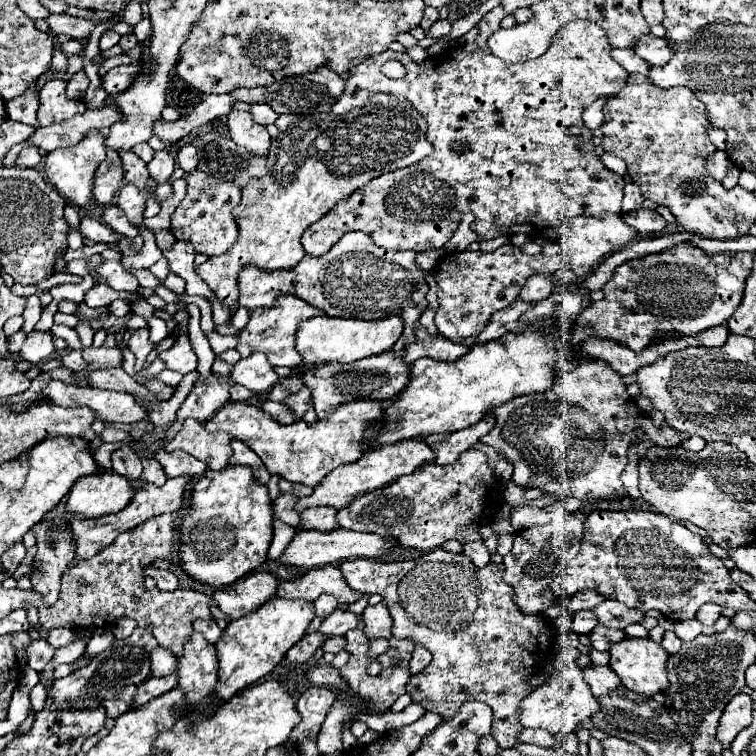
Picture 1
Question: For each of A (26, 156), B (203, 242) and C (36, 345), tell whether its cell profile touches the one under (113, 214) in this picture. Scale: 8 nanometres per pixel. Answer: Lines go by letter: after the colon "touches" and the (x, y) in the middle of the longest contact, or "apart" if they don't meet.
A: apart
B: apart
C: apart

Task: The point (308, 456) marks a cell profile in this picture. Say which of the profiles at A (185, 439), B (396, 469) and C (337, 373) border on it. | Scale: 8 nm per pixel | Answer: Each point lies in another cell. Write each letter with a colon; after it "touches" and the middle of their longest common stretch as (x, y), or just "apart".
A: touches (217, 431)
B: touches (339, 466)
C: touches (349, 402)

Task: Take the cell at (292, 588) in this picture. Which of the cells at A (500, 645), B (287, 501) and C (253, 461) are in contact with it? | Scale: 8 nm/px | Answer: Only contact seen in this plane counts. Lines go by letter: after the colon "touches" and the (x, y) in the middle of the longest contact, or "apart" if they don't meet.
A: touches (348, 583)
B: apart
C: apart

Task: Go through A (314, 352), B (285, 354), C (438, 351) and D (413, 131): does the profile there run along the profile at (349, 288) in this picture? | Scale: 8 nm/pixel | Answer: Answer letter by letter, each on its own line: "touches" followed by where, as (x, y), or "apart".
A: touches (371, 320)
B: touches (291, 295)
C: touches (413, 335)
D: touches (262, 270)

